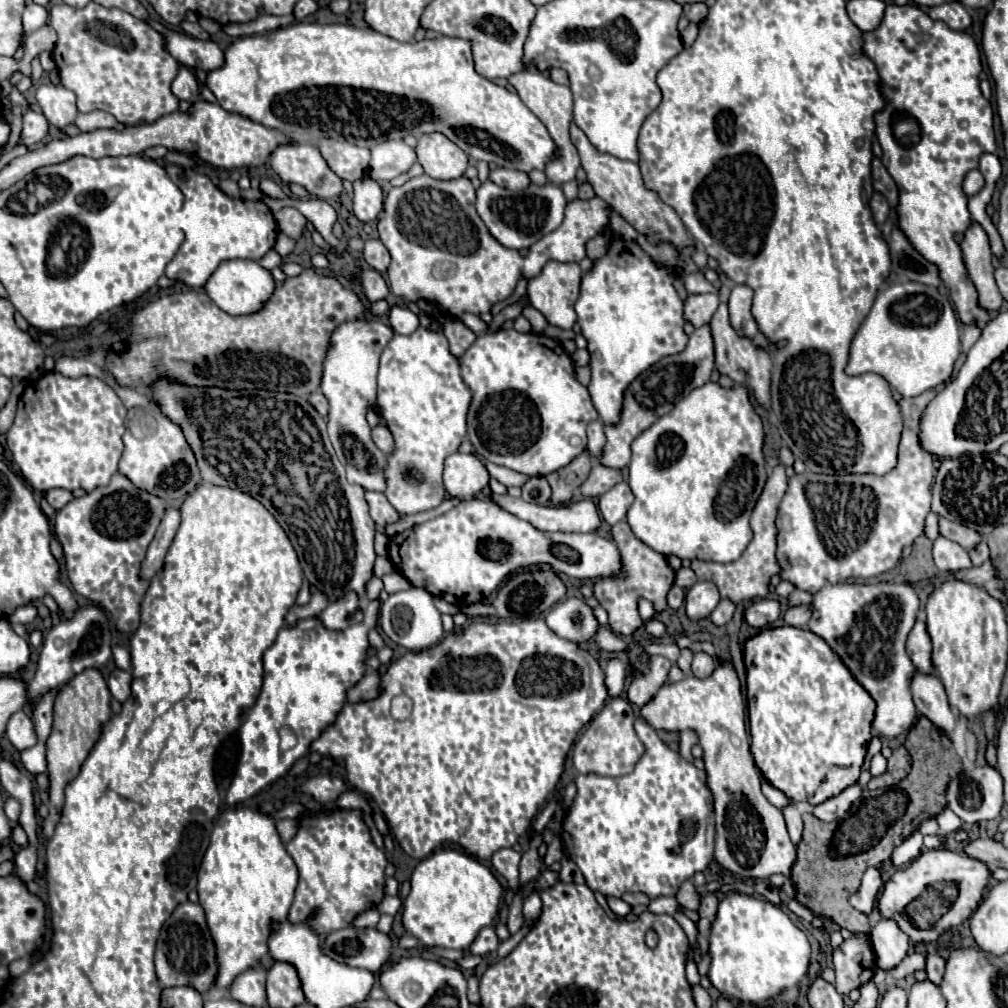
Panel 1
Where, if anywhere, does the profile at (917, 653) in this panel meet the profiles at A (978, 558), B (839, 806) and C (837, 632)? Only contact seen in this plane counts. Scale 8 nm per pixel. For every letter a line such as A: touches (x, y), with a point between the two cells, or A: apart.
A: apart
B: apart
C: touches (906, 648)

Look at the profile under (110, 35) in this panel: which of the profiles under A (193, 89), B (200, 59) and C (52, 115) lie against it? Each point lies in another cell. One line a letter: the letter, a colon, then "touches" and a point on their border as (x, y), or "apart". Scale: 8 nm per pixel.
A: touches (171, 85)
B: touches (165, 41)
C: touches (74, 93)

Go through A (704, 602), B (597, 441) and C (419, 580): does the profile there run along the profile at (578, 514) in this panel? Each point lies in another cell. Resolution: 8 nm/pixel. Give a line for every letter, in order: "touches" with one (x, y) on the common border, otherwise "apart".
A: apart
B: apart
C: touches (535, 526)

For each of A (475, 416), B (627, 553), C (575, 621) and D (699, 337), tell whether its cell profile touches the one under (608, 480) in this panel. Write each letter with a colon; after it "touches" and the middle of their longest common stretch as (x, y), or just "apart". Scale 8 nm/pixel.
A: apart
B: apart
C: apart
D: touches (608, 466)

